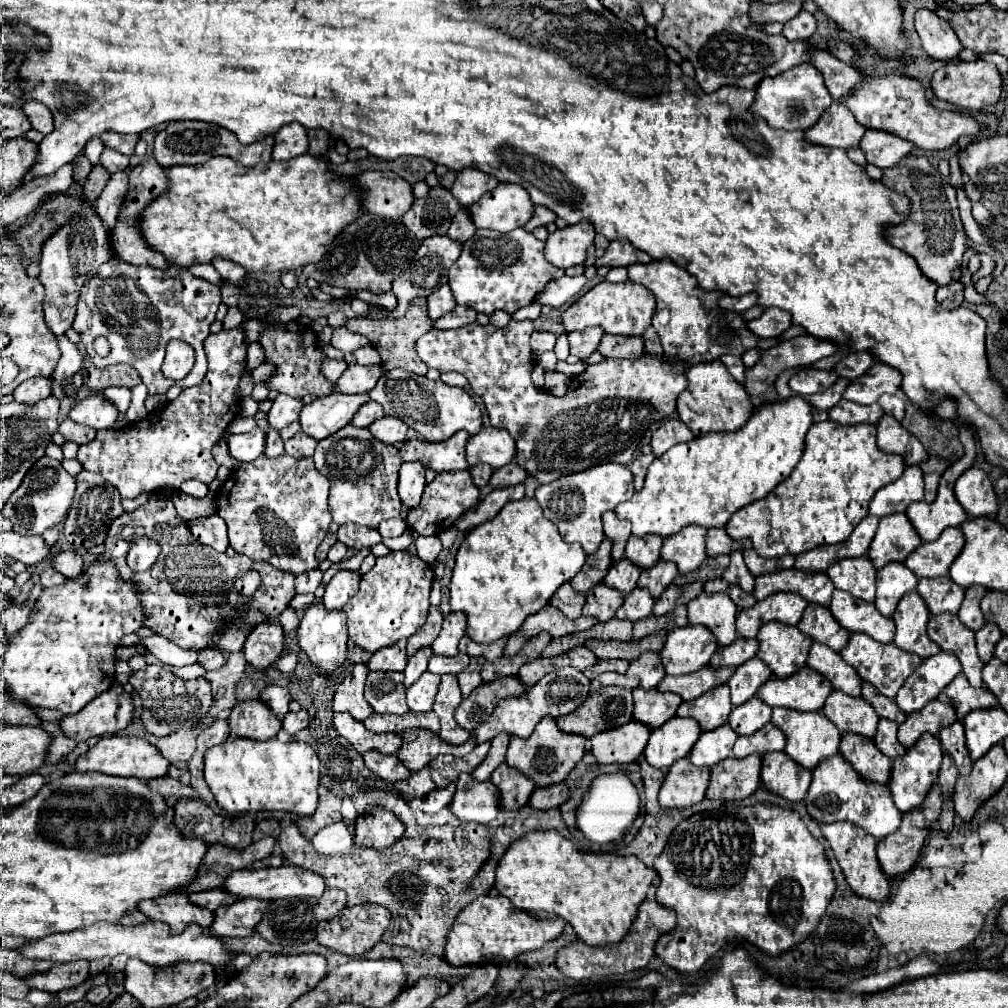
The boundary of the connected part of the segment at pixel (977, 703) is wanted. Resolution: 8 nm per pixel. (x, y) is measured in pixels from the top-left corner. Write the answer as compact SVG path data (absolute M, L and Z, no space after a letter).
M957 674L953 682L943 688L943 692L937 696L941 702L951 702L957 710L957 718L963 720L963 716L973 708L989 708L997 704L997 696L991 694L985 686L973 688L965 674Z

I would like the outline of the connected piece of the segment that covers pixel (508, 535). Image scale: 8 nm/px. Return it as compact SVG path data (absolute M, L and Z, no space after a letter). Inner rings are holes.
M525 496L505 504L493 520L473 528L461 542L451 578L451 610L461 610L467 614L467 636L481 644L509 636L519 630L527 616L539 612L563 582L569 582L581 570L585 556L587 554L583 548L579 548L579 544L567 544L559 536L559 530L543 516L543 510L535 498Z

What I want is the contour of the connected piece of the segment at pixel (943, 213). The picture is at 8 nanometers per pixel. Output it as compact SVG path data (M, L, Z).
M909 154L899 164L887 168L881 180L895 192L905 194L909 200L915 194L915 204L911 204L907 218L897 226L885 228L883 236L887 238L887 242L895 248L901 248L909 256L913 256L921 272L935 284L945 286L951 280L959 280L963 254L969 250L969 244L967 244L969 236L959 216L955 190L949 186L947 178L941 176L939 170L933 168L925 156Z

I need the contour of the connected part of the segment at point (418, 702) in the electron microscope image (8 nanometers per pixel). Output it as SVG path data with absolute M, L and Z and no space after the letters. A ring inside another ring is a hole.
M423 672L423 676L407 688L407 704L413 712L427 712L433 708L433 700L437 694L441 676L435 676L433 672Z

